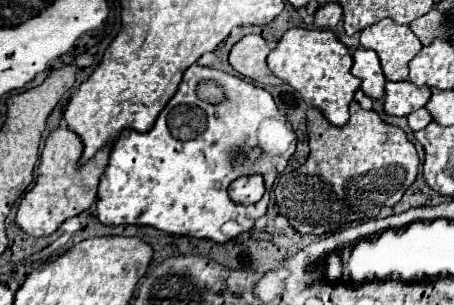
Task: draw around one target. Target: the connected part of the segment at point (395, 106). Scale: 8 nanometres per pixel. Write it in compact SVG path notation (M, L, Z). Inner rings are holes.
M399 81L399 83L385 83L385 113L407 117L409 113L421 109L431 99L431 89L427 87L415 87L411 81Z

